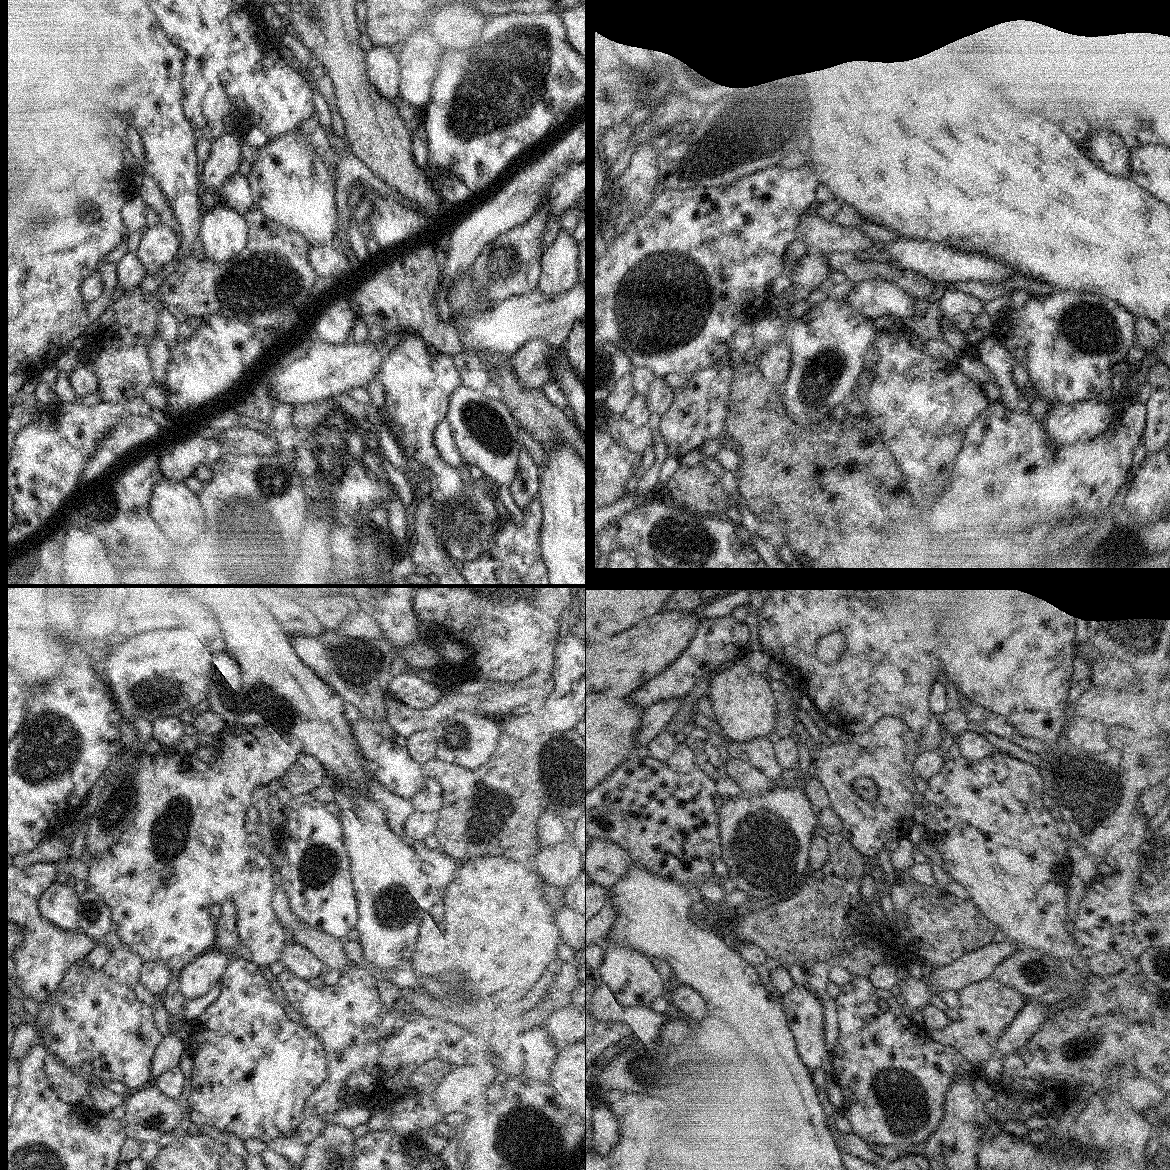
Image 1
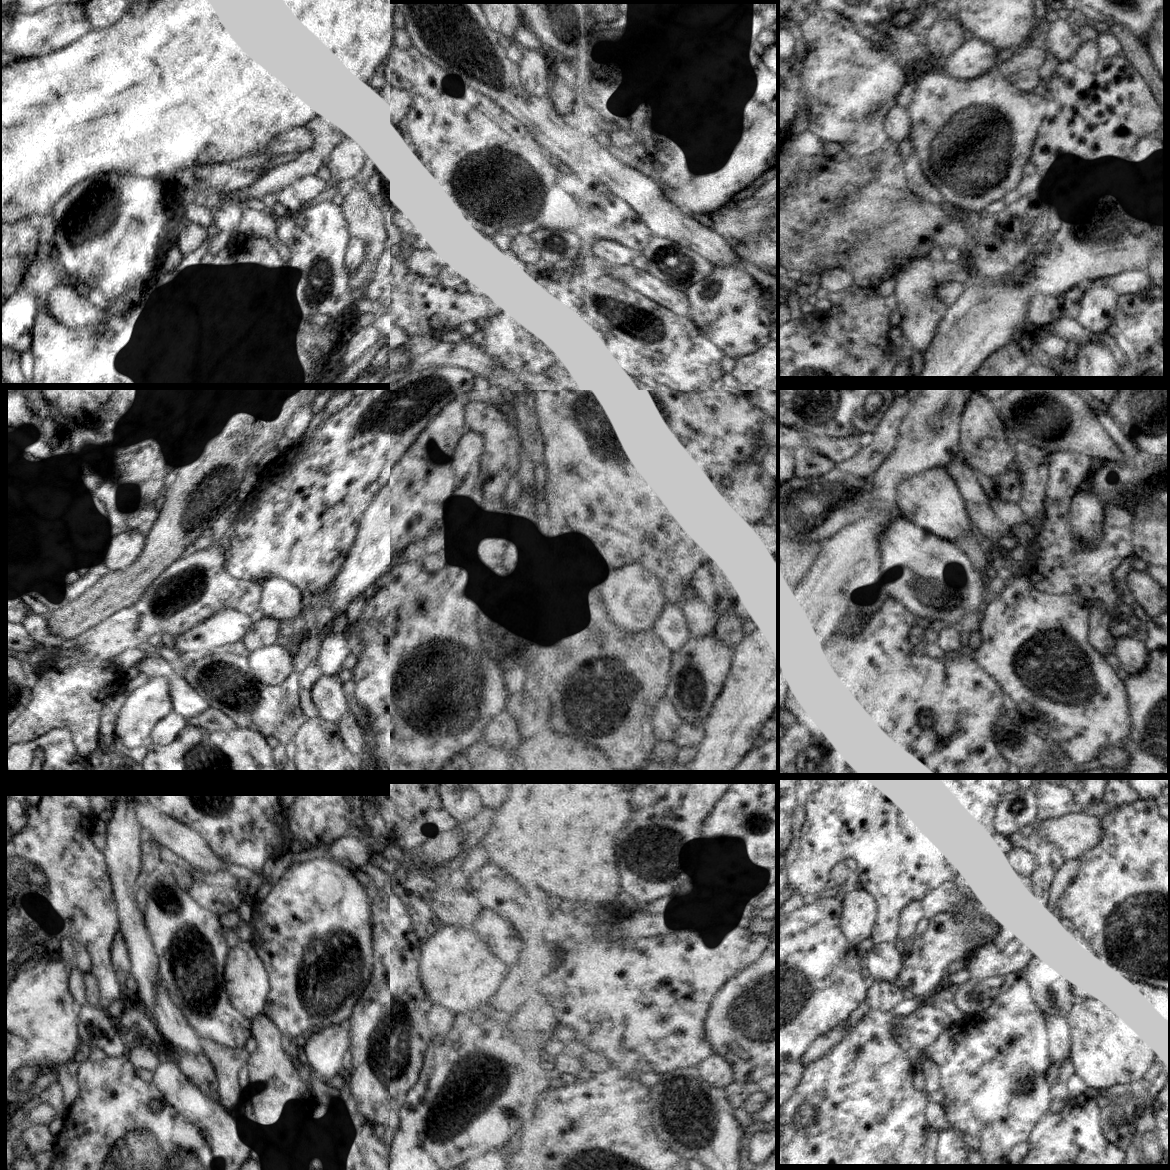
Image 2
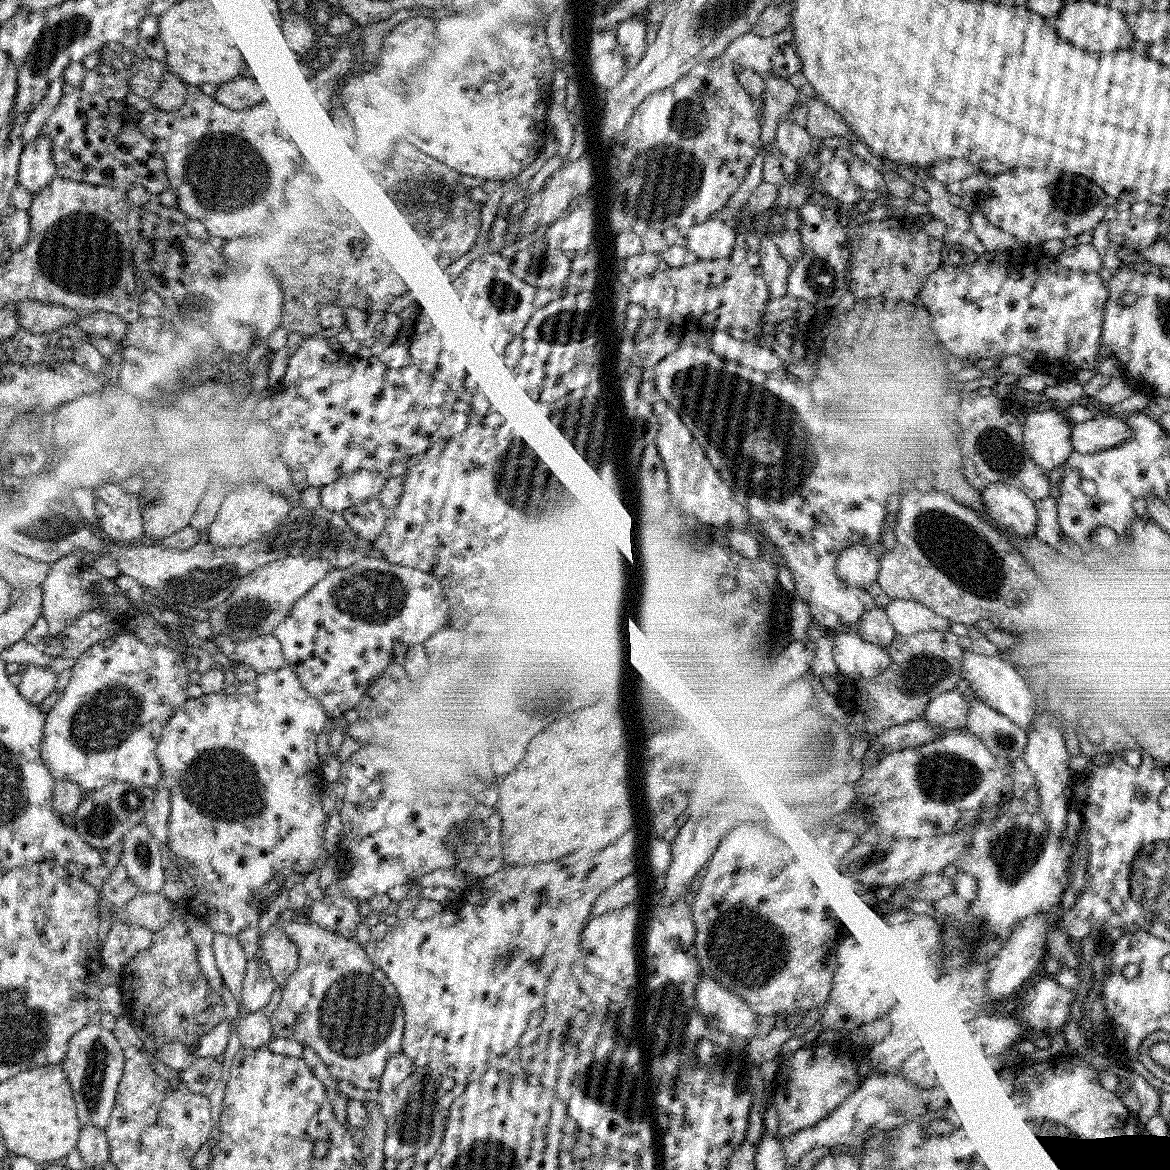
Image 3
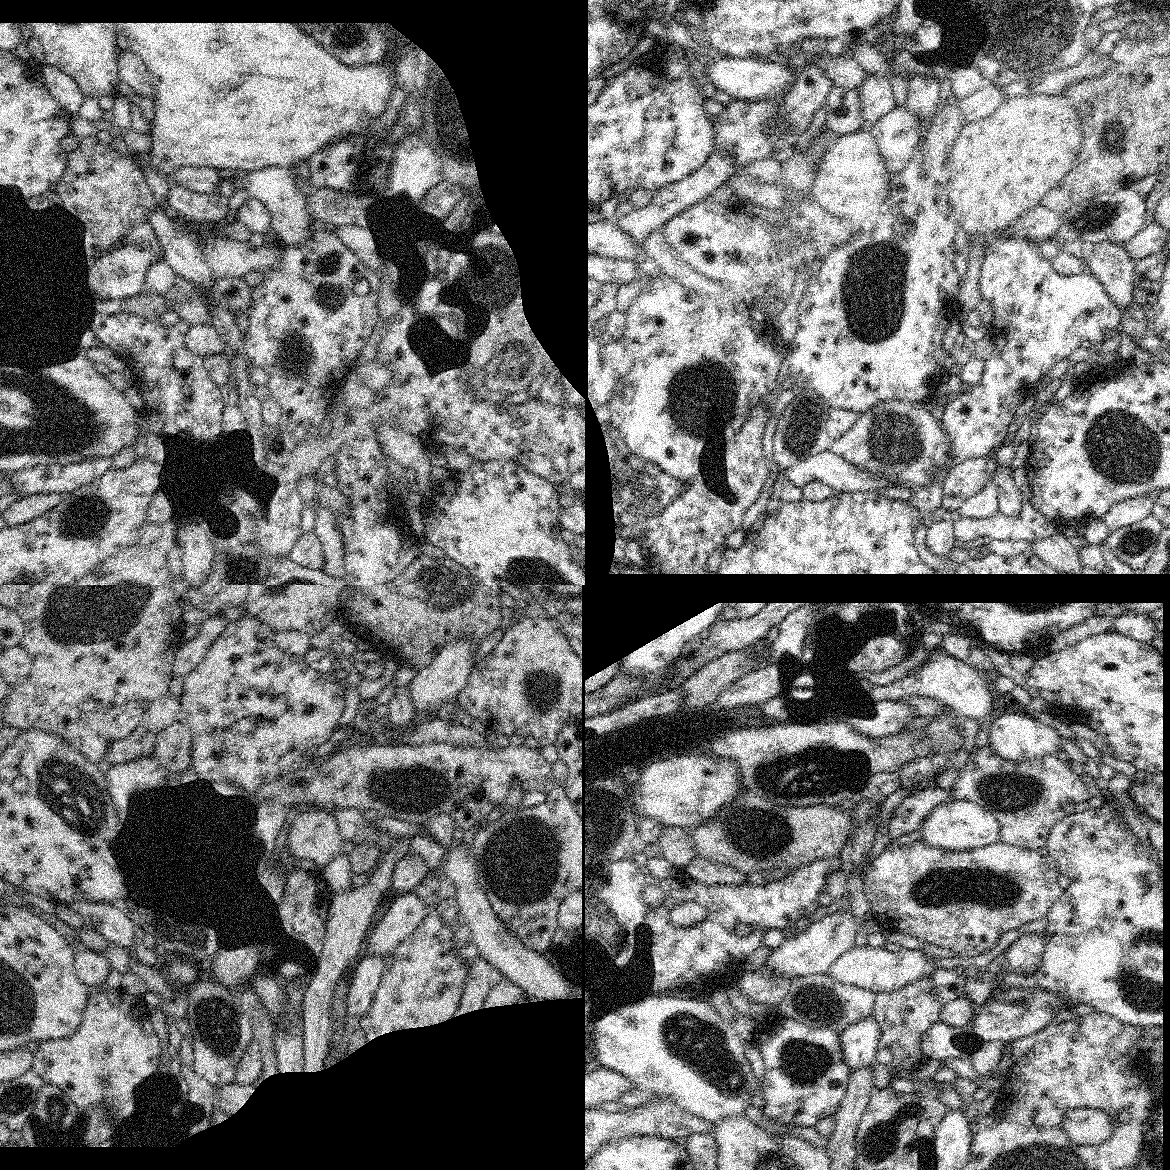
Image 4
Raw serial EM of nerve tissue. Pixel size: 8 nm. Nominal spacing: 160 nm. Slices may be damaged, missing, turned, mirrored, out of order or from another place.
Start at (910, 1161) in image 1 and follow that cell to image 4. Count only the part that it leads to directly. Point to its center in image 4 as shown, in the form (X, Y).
(141, 743)

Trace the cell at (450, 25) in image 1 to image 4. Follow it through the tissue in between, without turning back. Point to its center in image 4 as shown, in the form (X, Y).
(957, 685)

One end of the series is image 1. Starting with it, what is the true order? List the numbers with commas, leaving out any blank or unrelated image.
1, 2, 3, 4

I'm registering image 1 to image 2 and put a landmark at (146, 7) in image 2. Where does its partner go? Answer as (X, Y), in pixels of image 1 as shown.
(1053, 134)

